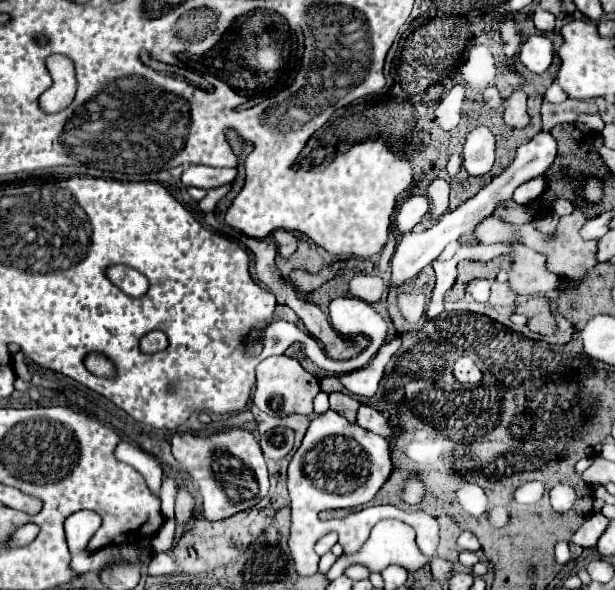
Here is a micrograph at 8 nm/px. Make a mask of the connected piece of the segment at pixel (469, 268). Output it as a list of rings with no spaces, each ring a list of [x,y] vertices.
[[[500,257],[498,259],[492,259],[492,261],[488,261],[488,263],[478,263],[478,261],[464,261],[462,265],[460,265],[460,275],[458,275],[458,281],[456,281],[456,285],[450,289],[450,293],[448,293],[448,297],[450,299],[460,299],[462,295],[464,295],[464,289],[466,289],[466,285],[468,285],[468,281],[472,281],[472,279],[494,279],[496,277],[496,273],[500,271],[500,269],[508,269],[508,257],[506,257],[506,261],[500,261]]]

